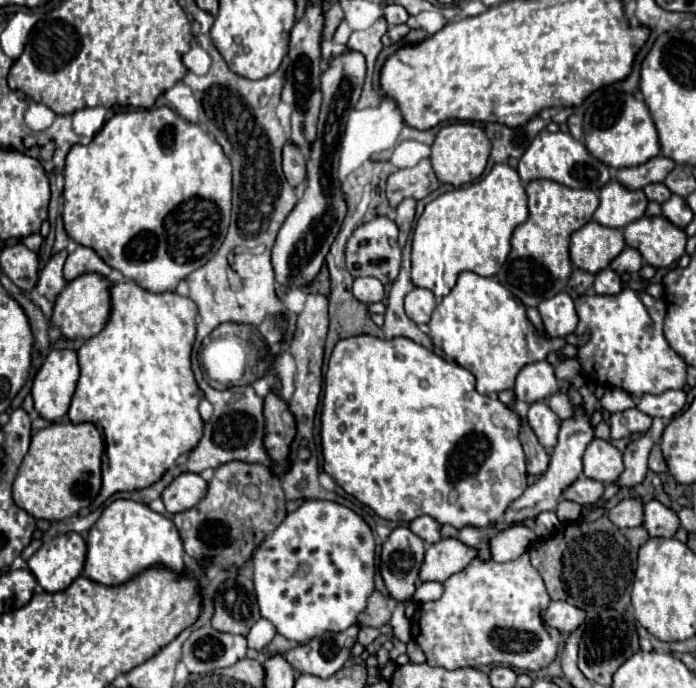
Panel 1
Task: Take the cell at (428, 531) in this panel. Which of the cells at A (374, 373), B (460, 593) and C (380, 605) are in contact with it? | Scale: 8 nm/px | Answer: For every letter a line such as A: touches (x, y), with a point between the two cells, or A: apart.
A: touches (426, 515)
B: apart
C: apart

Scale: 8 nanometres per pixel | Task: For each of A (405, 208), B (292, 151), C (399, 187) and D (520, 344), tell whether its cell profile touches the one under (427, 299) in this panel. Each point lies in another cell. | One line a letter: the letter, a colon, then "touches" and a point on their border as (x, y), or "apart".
A: apart
B: apart
C: apart
D: touches (432, 312)

